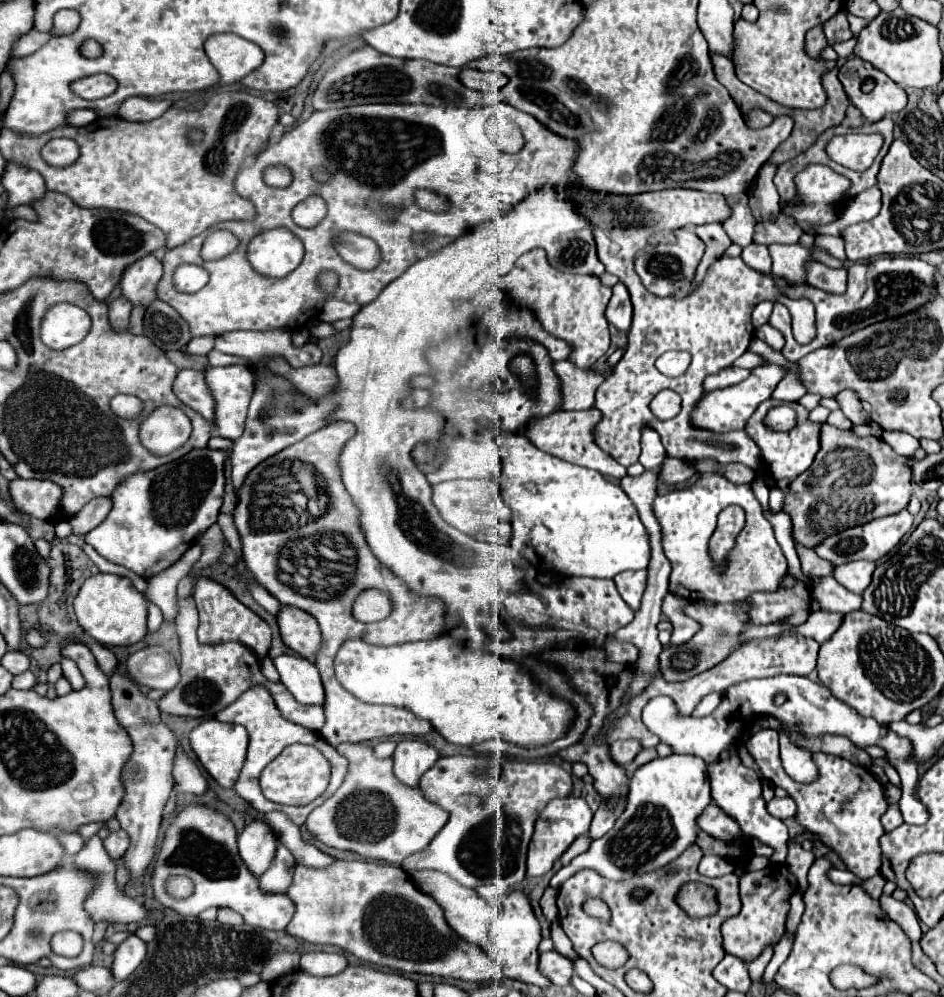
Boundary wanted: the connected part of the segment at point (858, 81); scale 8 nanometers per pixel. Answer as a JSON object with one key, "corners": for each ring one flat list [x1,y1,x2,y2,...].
{"corners":[[859,57,847,59,841,65,839,81,843,83,843,89,847,91,847,97,849,97,851,105,857,107,863,113,863,117,867,121,871,121,871,123,883,119,885,115,901,111,905,107,905,103,907,103,907,95,905,95,905,91,897,83,891,83,891,79,887,79,887,75,883,75,877,69,873,69,869,63,861,61]]}

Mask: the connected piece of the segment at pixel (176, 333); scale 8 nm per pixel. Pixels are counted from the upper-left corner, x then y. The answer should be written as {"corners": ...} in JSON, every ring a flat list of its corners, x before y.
{"corners":[[155,299,155,303,151,303,151,307,145,311,143,335,163,351,183,349,191,339,187,323,177,315,173,307,159,299]]}

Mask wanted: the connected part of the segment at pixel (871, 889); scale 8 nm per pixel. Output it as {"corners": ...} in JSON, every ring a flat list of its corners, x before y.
{"corners":[[875,875,875,877,871,877,871,879,865,879,861,885,865,887,865,891,867,891,873,899,877,899,877,897,881,895,881,891,883,891,885,879,883,879,883,877,879,877,879,875]]}

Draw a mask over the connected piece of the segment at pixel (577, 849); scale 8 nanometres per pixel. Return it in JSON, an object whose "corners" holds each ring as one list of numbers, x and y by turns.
{"corners":[[581,835,569,849,567,849,567,853,559,859,561,861,561,865,565,865,565,863,571,863,571,859,575,859,577,855,581,855,583,851,587,851,589,849,589,843,591,843,591,839,587,837,587,835]]}

